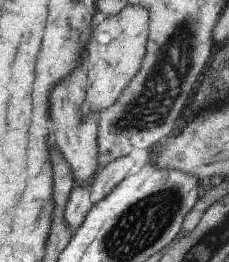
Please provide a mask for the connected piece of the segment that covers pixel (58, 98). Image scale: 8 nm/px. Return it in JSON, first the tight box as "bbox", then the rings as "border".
{"bbox":[48,61,97,186],"border":[[[80,61],[76,65],[76,69],[72,69],[72,73],[68,77],[64,77],[64,81],[60,81],[60,85],[54,85],[52,93],[48,95],[50,97],[48,99],[48,111],[50,111],[50,119],[54,123],[52,125],[54,127],[54,141],[56,141],[58,149],[62,151],[66,163],[74,171],[76,183],[81,186],[89,184],[91,177],[96,175],[97,158],[96,122],[92,117],[88,117],[84,123],[78,123],[78,105],[80,105],[80,99],[86,93],[84,89],[86,89],[86,61]]]}

